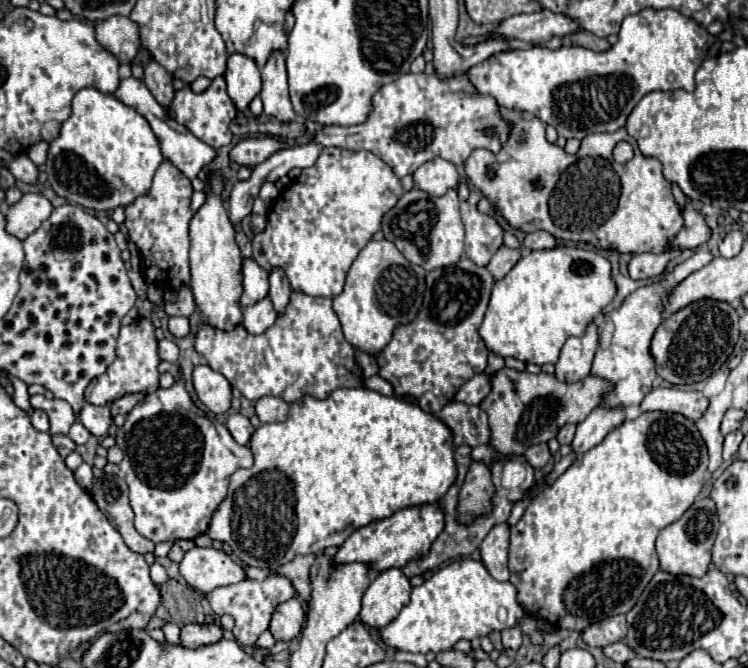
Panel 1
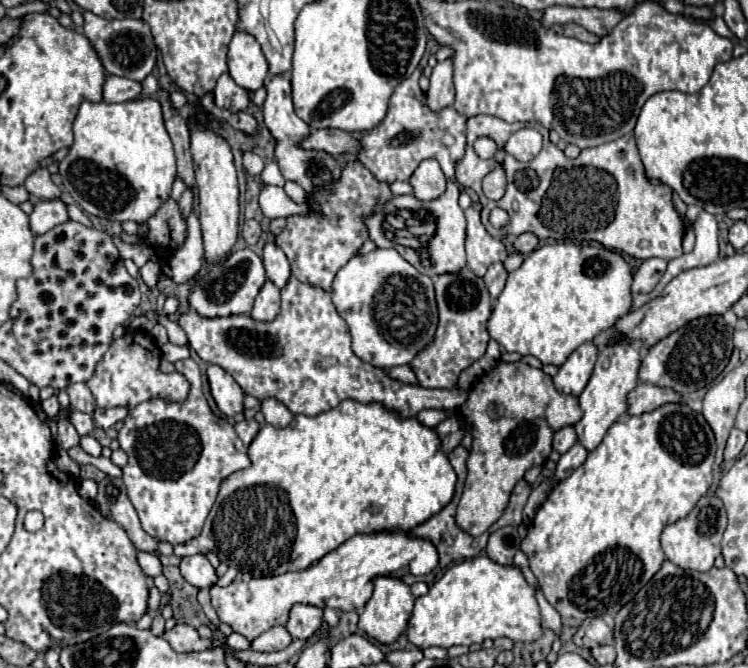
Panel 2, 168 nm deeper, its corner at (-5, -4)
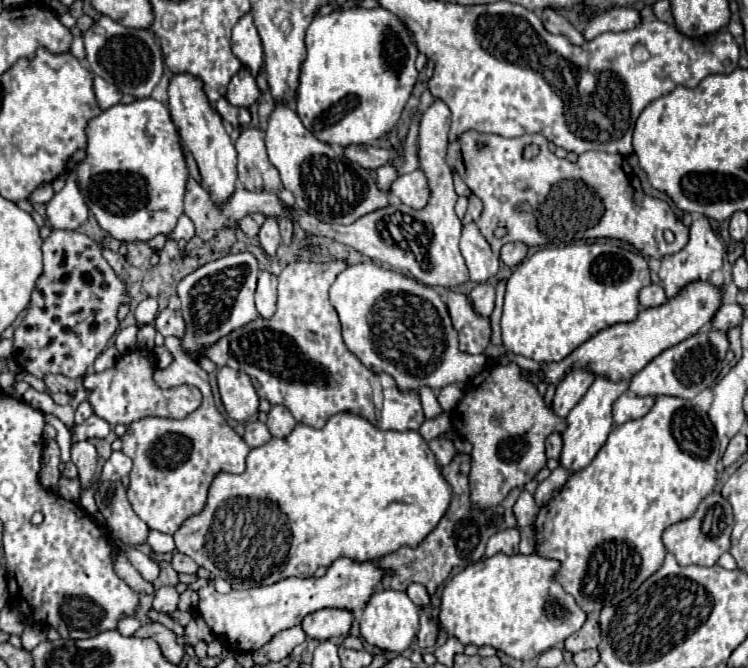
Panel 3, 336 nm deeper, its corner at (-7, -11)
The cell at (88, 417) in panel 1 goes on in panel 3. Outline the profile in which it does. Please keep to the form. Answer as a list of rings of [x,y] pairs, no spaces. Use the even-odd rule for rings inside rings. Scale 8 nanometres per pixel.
[[[46,374],[42,380],[44,380],[44,384],[46,384],[46,388],[48,388],[50,394],[54,394],[54,392],[74,394],[76,392],[76,380],[66,378],[62,374]]]

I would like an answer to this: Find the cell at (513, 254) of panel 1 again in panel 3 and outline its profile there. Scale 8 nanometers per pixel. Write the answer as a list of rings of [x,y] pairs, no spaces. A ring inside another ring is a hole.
[[[478,284],[470,294],[468,294],[474,312],[478,312],[482,318],[490,318],[494,310],[494,288],[490,284]]]

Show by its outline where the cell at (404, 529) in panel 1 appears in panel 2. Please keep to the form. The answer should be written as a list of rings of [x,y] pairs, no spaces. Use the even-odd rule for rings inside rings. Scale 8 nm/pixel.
[[[406,531],[358,533],[358,535],[350,537],[346,543],[342,543],[338,549],[334,549],[326,557],[322,557],[316,565],[310,565],[304,571],[284,573],[284,575],[276,575],[276,577],[260,577],[260,579],[252,579],[250,583],[234,581],[228,587],[214,585],[210,589],[210,595],[212,595],[212,605],[218,613],[218,619],[222,623],[228,623],[236,633],[244,635],[248,641],[254,641],[256,637],[260,637],[270,627],[284,625],[294,603],[306,603],[306,605],[316,605],[316,607],[332,607],[332,609],[338,609],[338,611],[352,611],[352,609],[358,609],[358,607],[366,605],[366,601],[372,597],[376,577],[382,577],[382,575],[404,577],[408,573],[428,575],[436,565],[438,565],[438,551],[436,551],[436,547],[430,539],[412,537]]]

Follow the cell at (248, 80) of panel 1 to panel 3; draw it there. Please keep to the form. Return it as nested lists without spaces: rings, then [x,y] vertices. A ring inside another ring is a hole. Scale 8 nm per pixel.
[[[246,12],[232,28],[232,52],[256,76],[262,68],[262,40],[254,26],[252,12]]]

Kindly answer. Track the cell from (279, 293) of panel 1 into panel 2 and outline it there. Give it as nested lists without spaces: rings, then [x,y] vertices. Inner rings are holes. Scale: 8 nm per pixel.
[[[268,243],[264,247],[262,261],[264,261],[264,267],[266,267],[268,279],[278,289],[284,289],[286,283],[288,283],[288,279],[290,279],[290,265],[288,265],[288,259],[286,259],[284,251],[280,247],[276,247],[274,243]]]

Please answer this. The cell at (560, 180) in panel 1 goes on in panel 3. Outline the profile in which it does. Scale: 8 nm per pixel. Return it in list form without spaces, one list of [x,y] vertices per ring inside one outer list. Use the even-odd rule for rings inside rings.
[[[470,130],[448,146],[448,166],[460,174],[472,194],[484,204],[476,226],[494,254],[500,252],[506,242],[564,246],[582,238],[626,240],[644,256],[658,260],[680,252],[686,246],[688,228],[676,220],[664,200],[644,194],[626,162],[624,156],[590,150],[580,154],[578,162],[572,164],[556,158],[548,150],[548,140],[542,134],[502,138],[498,134],[478,134]],[[530,144],[536,144],[540,152],[528,160],[524,158],[524,148]],[[500,226],[506,228],[506,236],[494,238],[494,230]],[[664,230],[672,230],[674,242],[664,240]]]

